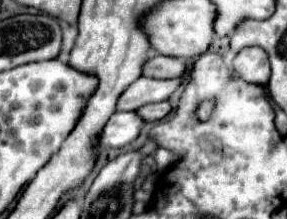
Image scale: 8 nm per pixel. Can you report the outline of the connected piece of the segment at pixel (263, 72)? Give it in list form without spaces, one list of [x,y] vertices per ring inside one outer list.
[[[247,47],[243,49],[235,61],[233,61],[233,67],[235,67],[235,73],[247,81],[247,83],[255,83],[255,85],[261,85],[265,91],[267,91],[267,83],[269,83],[269,59],[267,59],[267,53],[259,47]]]

